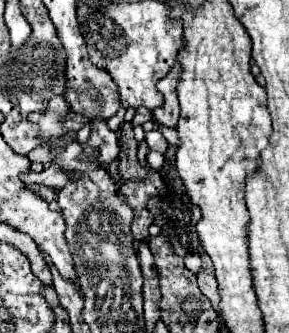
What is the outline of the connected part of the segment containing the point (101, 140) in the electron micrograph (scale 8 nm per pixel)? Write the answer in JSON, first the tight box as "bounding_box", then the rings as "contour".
{"bounding_box":[86,121,120,165],"contour":[[[104,121],[92,123],[92,135],[90,135],[86,147],[88,149],[98,147],[100,149],[100,163],[104,163],[104,165],[114,163],[118,159],[118,151],[120,151],[116,133],[112,133]]]}

